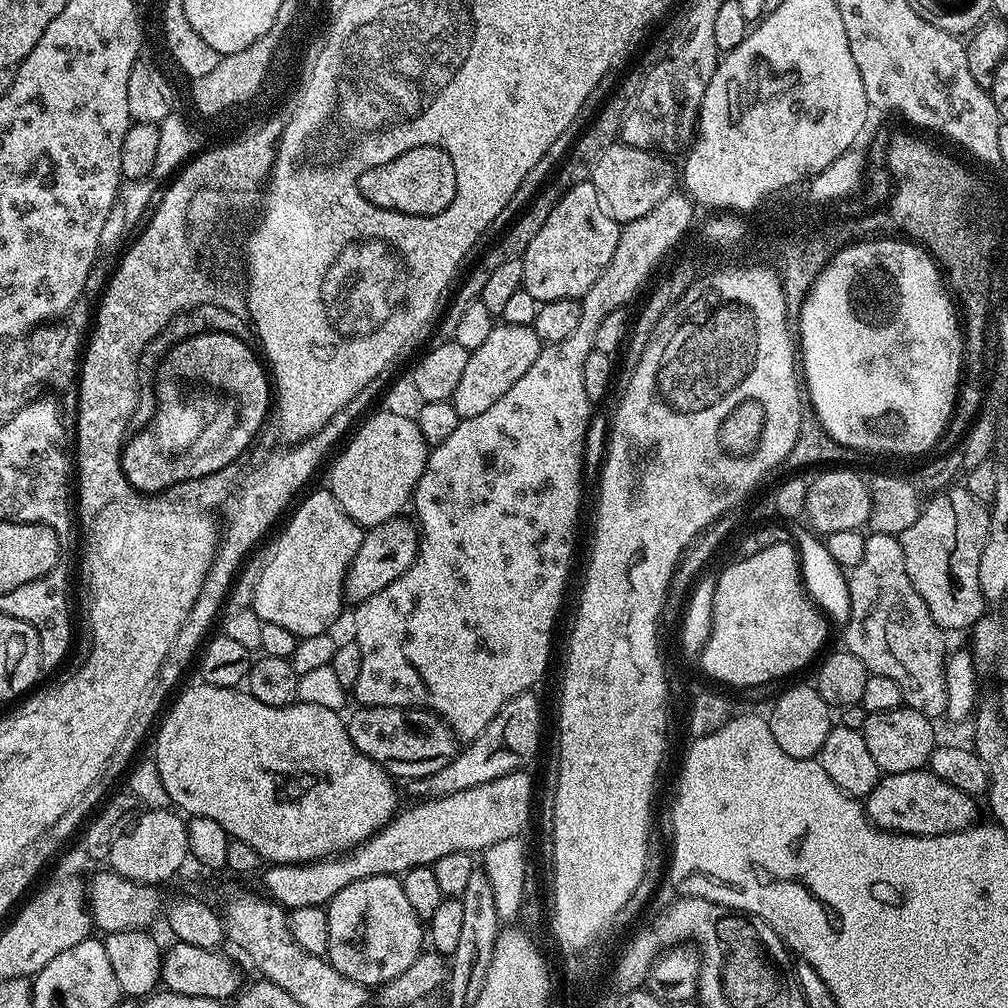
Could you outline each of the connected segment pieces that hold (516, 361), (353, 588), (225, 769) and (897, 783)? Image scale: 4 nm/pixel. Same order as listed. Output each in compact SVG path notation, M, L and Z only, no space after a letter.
M497 323L490 330L486 342L468 354L466 371L462 373L458 386L454 386L451 402L460 419L474 418L474 414L482 414L494 406L494 402L498 402L498 398L502 398L502 394L506 394L506 390L510 390L510 386L514 386L530 366L534 366L534 358L538 358L541 347L538 334L534 334L532 327Z
M403 515L395 516L393 520L365 531L362 546L358 546L358 554L354 554L352 565L348 567L344 579L344 599L349 605L360 604L366 598L378 594L378 590L386 590L386 586L390 586L394 578L402 575L416 561L421 535L411 519L404 519Z
M196 682L193 688L186 689L176 701L174 700L171 701L172 709L171 704L167 709L168 717L166 712L159 721L160 733L156 736L156 753L154 753L158 774L162 778L162 786L166 786L169 801L189 817L214 818L214 822L218 822L218 826L222 826L222 830L226 830L231 839L254 846L254 850L258 850L258 854L265 861L272 864L306 864L310 860L322 860L325 856L347 852L362 841L370 839L396 815L398 805L396 805L396 788L392 785L395 784L393 777L389 776L381 765L372 763L370 758L366 758L366 754L357 750L348 733L348 725L340 712L330 710L326 706L299 702L275 708L258 701L247 690L219 688L203 682Z
M919 768L902 774L881 775L878 786L874 786L874 790L866 798L866 811L868 819L885 832L898 832L901 836L945 836L972 827L977 819L976 804L977 801L973 797L942 782L942 778L935 776L931 770Z

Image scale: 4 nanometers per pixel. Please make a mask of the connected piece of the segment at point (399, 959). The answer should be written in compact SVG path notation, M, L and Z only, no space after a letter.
M371 876L350 882L326 905L330 942L326 959L346 978L379 986L398 978L426 944L425 925L416 917L395 876Z

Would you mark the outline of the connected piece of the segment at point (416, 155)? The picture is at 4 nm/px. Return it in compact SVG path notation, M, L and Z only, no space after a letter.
M411 148L390 162L366 170L359 179L359 190L368 204L380 211L402 212L410 216L436 216L454 200L454 162L440 148Z

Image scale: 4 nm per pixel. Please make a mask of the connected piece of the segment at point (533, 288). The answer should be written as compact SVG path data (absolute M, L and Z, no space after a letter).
M592 183L571 185L569 192L541 219L541 229L534 235L522 257L524 289L538 301L574 298L580 300L594 286L598 274L618 246L621 225L604 209L598 190Z

